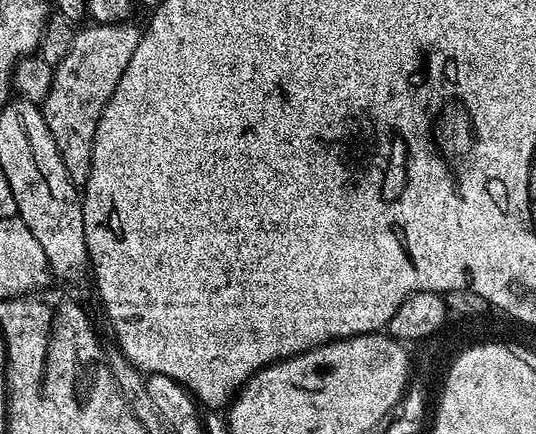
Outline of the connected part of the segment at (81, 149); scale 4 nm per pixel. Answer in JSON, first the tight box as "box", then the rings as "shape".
{"box":[43,23,142,187],"shape":[[[93,23],[88,27],[90,29],[82,28],[78,32],[67,59],[54,68],[51,91],[43,106],[45,122],[55,139],[55,147],[59,147],[63,167],[67,167],[67,175],[78,187],[84,186],[91,171],[93,140],[99,119],[115,87],[119,87],[119,79],[123,79],[123,71],[127,71],[127,63],[131,63],[131,55],[135,55],[142,34],[133,23]]]}

